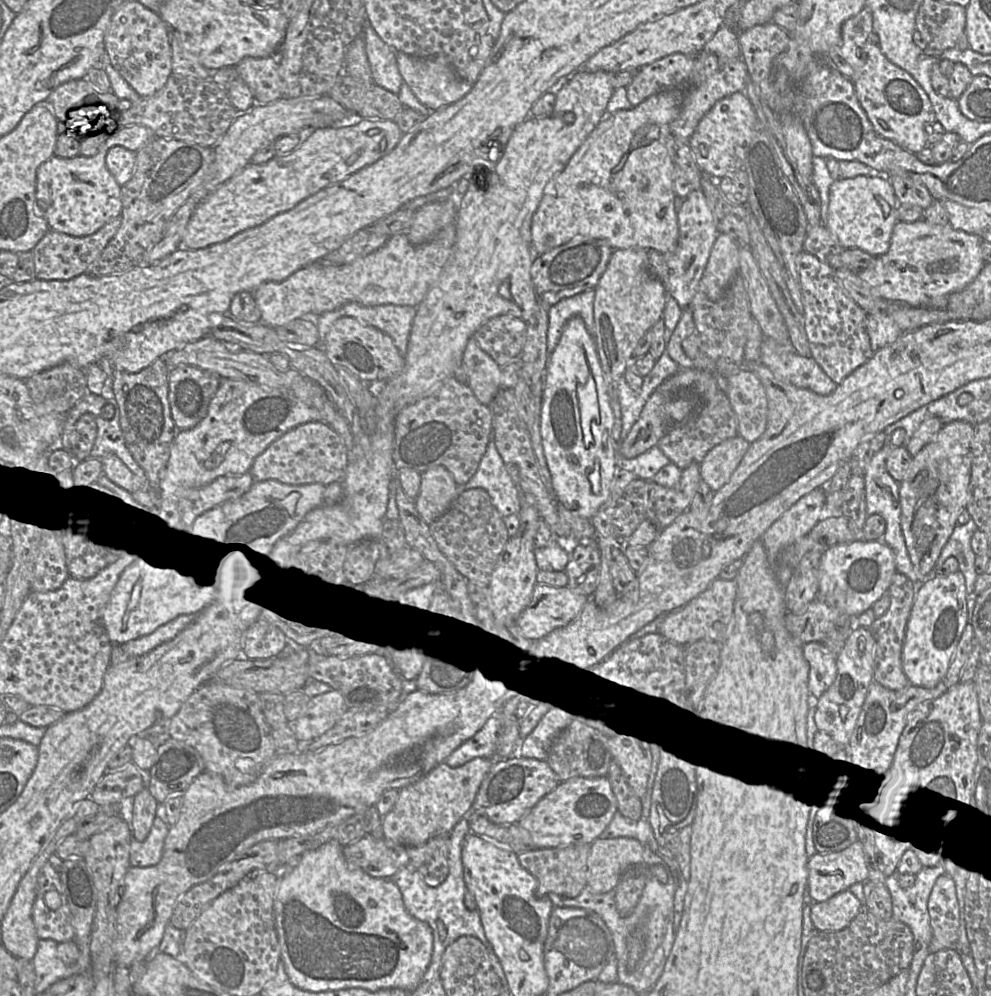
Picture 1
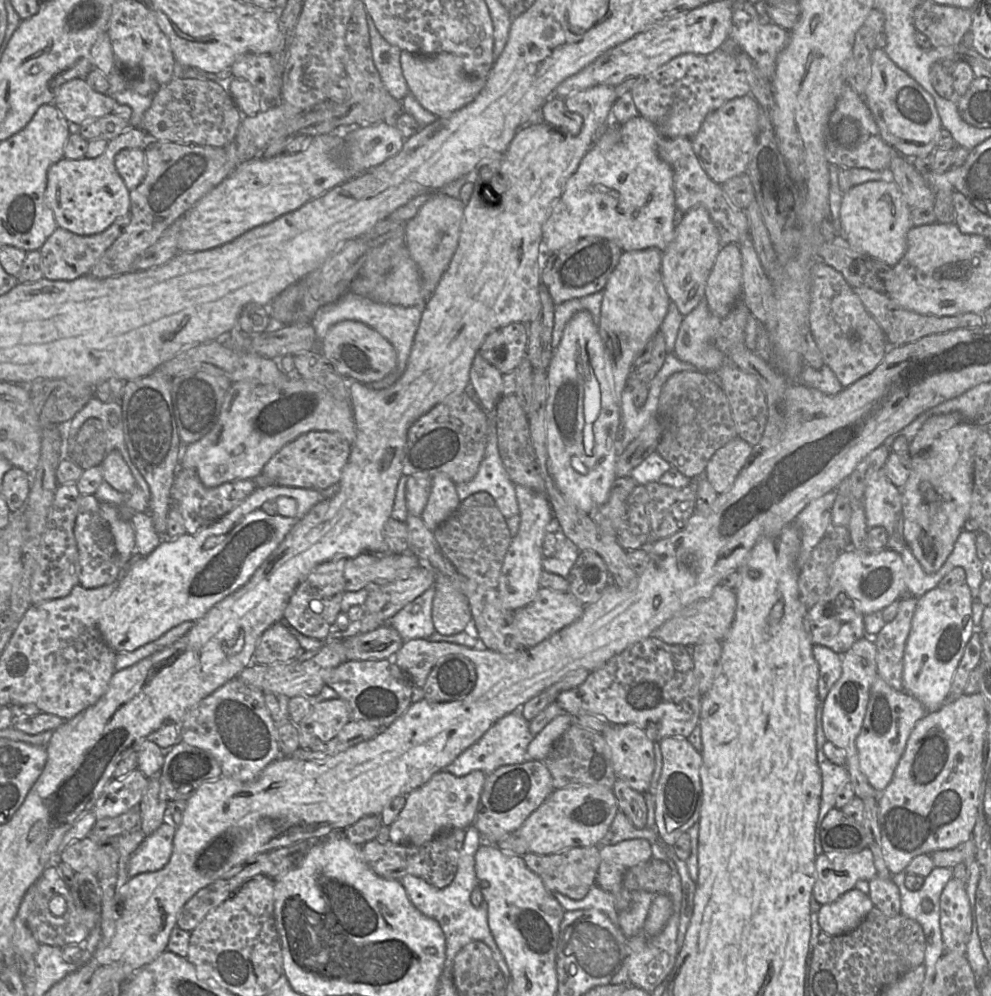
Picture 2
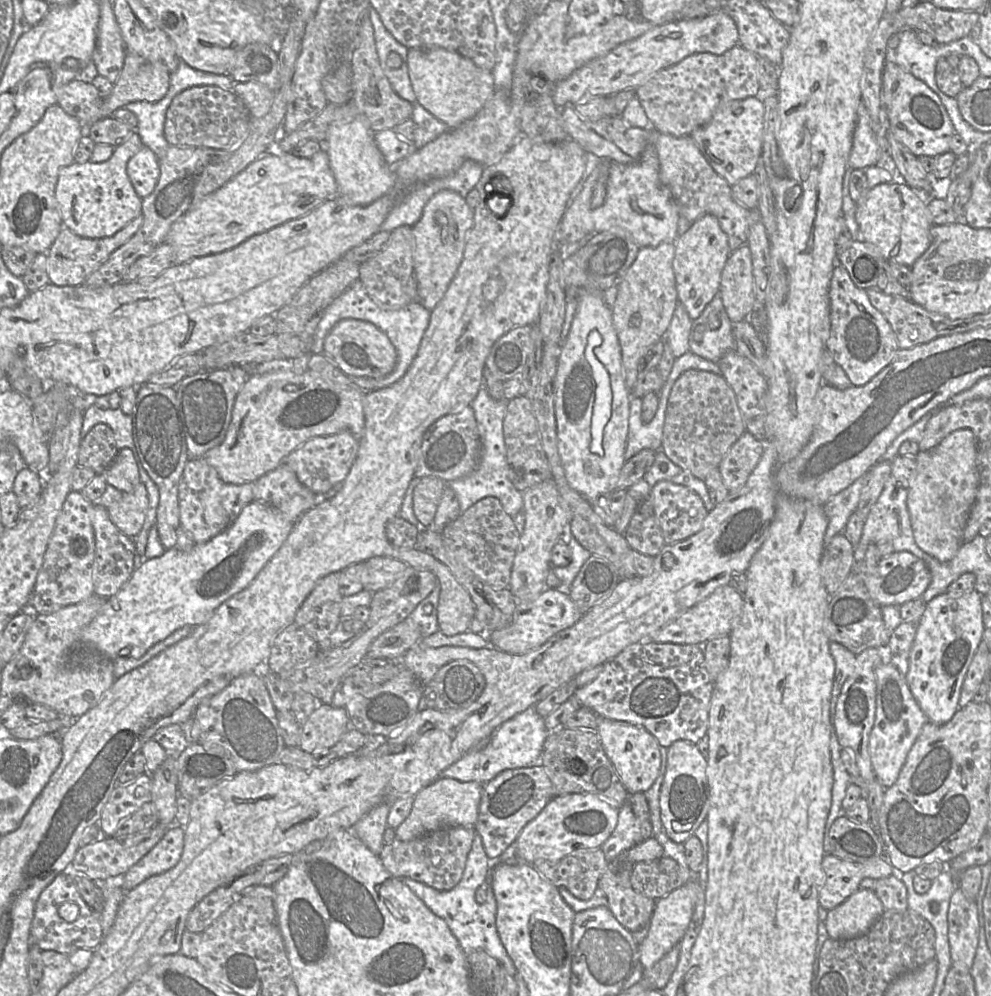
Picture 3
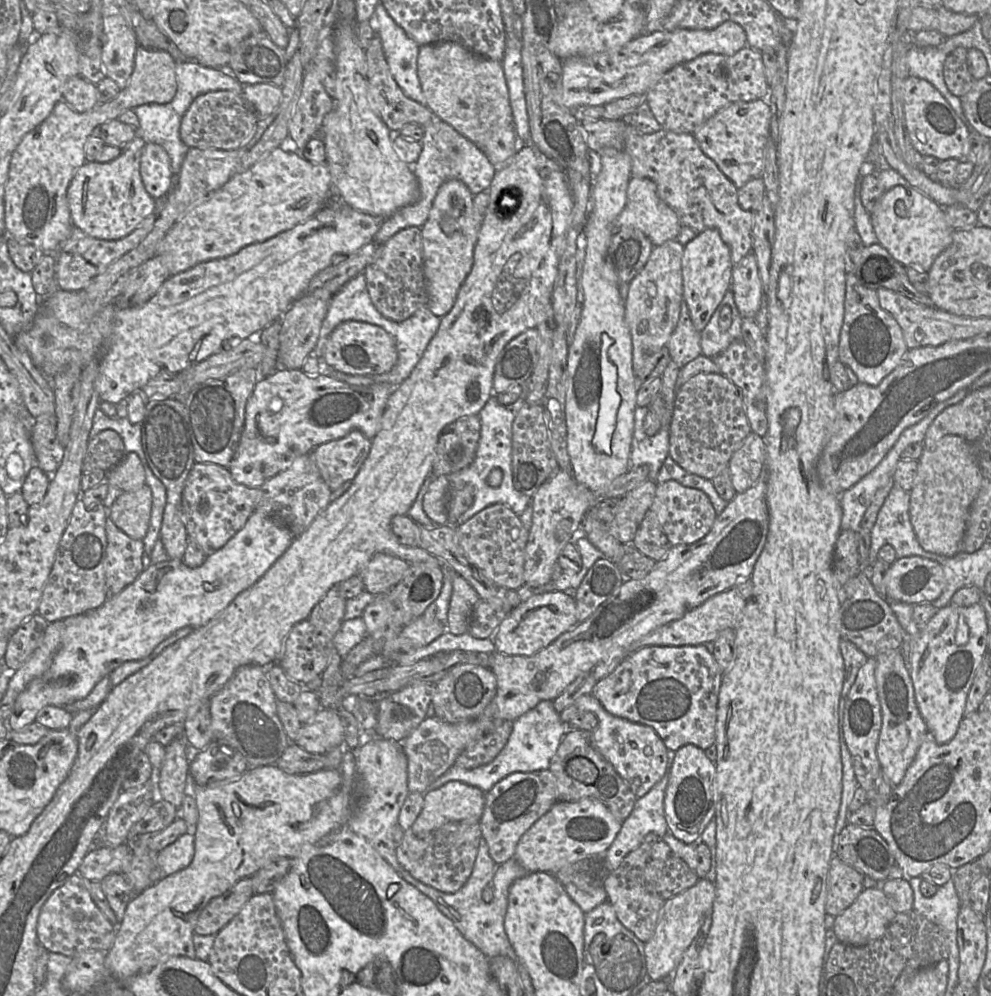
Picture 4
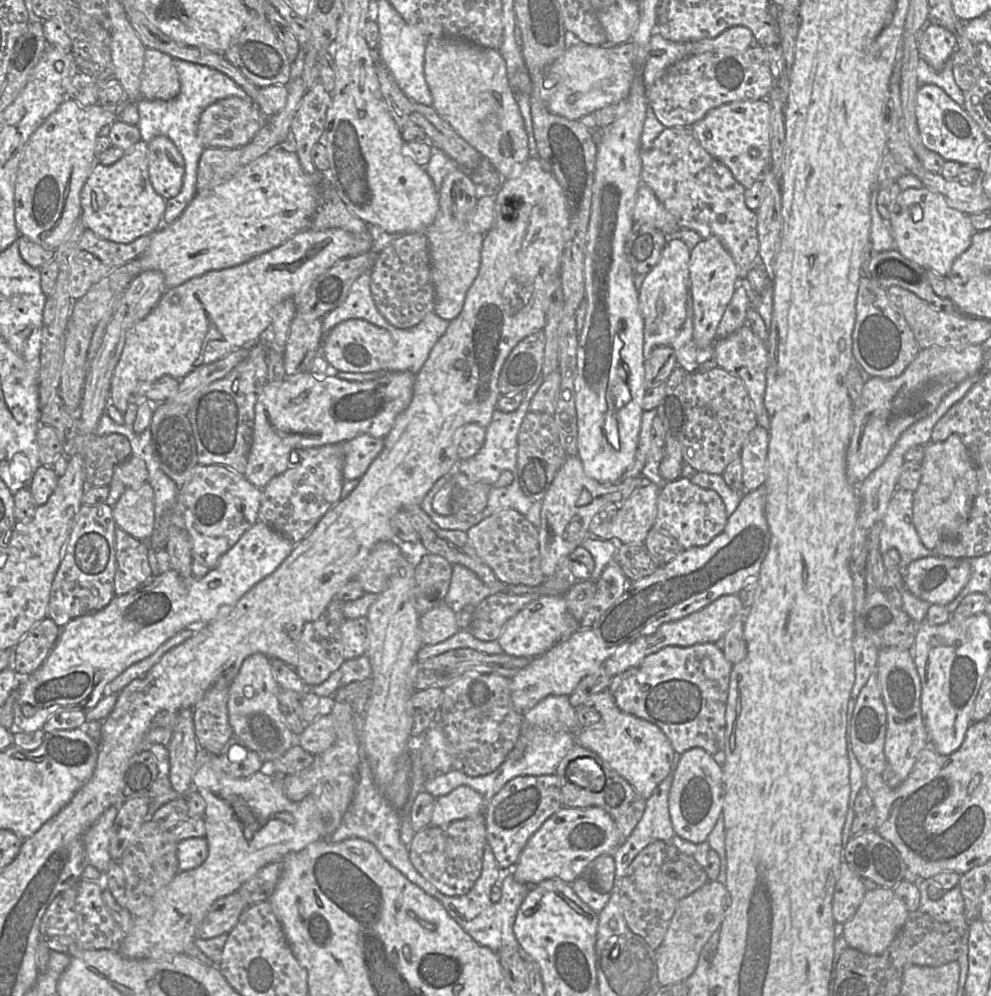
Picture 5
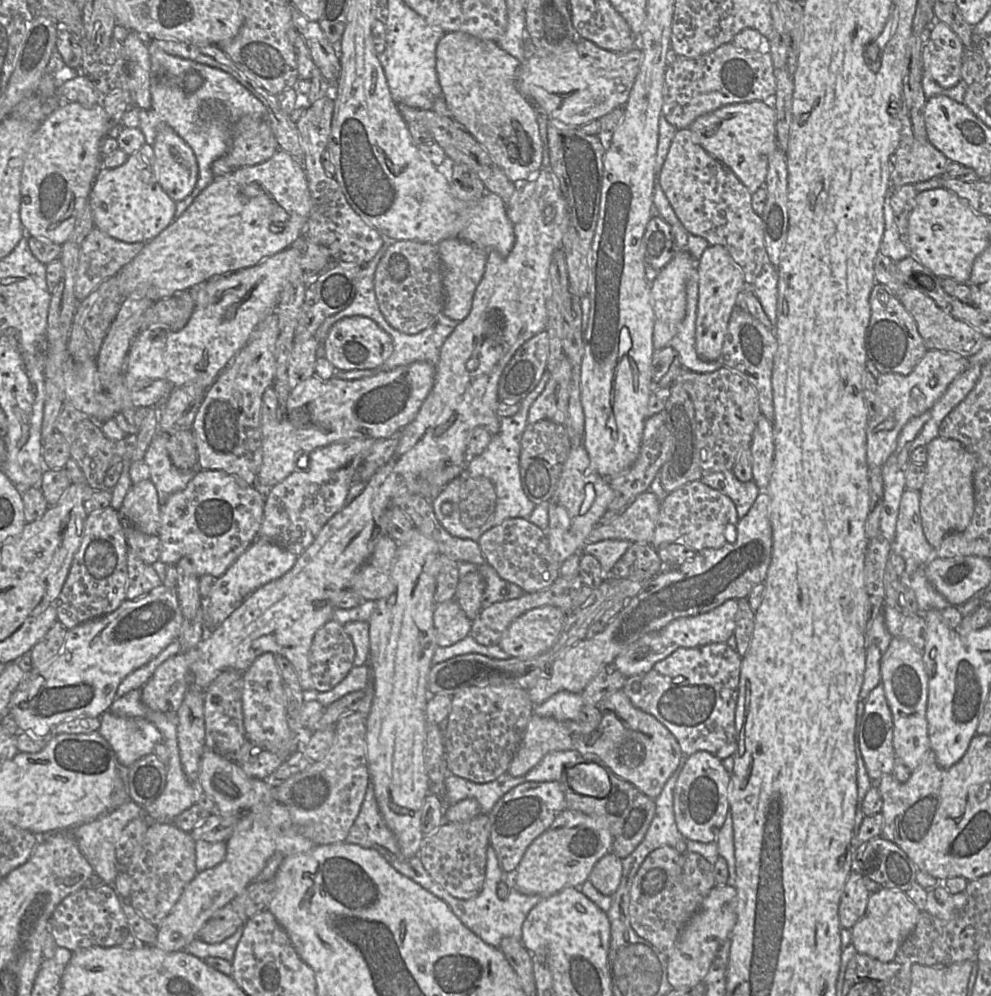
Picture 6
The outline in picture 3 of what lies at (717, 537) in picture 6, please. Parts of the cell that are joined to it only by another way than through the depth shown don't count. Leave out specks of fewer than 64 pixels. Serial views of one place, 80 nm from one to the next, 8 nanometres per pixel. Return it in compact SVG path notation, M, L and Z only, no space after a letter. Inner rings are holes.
M667 480L653 485L648 499L652 502L656 520L667 544L685 540L697 533L709 513L699 494L683 485Z

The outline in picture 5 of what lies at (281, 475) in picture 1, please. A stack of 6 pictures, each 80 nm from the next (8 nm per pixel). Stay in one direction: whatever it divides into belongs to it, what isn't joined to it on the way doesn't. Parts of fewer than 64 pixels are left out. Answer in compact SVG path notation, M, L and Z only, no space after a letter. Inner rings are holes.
M360 434L342 444L345 455L343 477L345 481L359 480L372 462L380 455L384 439Z

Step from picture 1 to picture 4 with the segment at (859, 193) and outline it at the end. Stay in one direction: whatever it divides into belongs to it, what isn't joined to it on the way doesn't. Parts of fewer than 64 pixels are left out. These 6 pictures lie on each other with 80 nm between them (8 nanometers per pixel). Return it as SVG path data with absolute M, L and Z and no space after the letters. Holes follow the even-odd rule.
M898 185L887 190L876 202L875 209L870 214L878 244L906 267L918 268L927 273L937 256L952 242L954 229L947 222L943 206L913 187Z

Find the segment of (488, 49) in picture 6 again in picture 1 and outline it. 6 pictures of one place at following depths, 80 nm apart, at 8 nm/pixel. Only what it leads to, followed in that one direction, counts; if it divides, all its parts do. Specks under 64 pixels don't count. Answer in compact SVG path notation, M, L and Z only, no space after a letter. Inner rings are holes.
M396 52L397 66L403 81L421 104L431 111L437 111L462 99L473 84L460 79L444 58L420 58L404 52Z

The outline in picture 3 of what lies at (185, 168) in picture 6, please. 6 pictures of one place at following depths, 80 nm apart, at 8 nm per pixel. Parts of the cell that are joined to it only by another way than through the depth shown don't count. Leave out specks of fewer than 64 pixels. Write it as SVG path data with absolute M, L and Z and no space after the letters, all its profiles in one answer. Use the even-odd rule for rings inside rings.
M143 146L129 159L126 171L135 192L143 198L157 184L160 175L159 158L151 149Z

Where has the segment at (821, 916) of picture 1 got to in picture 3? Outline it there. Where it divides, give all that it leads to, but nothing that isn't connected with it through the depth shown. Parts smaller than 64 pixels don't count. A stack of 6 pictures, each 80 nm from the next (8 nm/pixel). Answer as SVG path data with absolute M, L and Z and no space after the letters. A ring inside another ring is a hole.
M859 888L843 903L827 912L824 925L832 939L856 938L866 934L885 911L881 900L874 891Z

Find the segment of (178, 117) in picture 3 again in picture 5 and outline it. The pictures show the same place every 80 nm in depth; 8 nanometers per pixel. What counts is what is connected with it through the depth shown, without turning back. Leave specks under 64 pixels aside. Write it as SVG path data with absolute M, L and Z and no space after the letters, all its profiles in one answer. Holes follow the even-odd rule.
M228 97L209 105L200 115L198 136L207 148L239 148L249 143L263 127L266 118L251 100Z

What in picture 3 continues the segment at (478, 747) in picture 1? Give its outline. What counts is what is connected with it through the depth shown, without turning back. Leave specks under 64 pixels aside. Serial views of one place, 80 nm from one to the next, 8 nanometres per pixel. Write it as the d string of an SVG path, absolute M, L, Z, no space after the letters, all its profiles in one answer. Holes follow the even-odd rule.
M530 707L501 724L492 733L485 748L466 753L442 771L439 778L453 778L461 782L473 781L484 785L504 770L542 765L543 745L549 732L544 717L539 715L534 707Z

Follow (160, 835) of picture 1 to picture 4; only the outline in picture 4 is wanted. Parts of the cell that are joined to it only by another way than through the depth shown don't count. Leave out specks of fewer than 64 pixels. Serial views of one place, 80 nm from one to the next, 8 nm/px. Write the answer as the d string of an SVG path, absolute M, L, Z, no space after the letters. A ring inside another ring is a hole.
M188 831L158 852L157 865L160 877L167 877L189 866L194 854L194 835Z

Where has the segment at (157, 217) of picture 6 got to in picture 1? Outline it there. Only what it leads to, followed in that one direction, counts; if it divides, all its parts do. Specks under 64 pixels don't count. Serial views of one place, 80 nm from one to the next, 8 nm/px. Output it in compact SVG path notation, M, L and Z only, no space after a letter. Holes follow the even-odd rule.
M144 126L120 127L106 137L93 156L60 158L53 155L43 162L36 171L35 202L50 230L75 237L88 236L110 220L119 218L122 211L121 186L106 167L106 154L115 146L137 152L152 138L152 133Z

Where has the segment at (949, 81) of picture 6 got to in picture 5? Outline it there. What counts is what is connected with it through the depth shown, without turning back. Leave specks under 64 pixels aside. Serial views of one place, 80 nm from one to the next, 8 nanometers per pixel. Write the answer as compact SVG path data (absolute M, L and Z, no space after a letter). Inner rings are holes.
M929 23L918 41L918 50L932 68L941 70L950 59L957 45L957 37L951 30L937 24Z

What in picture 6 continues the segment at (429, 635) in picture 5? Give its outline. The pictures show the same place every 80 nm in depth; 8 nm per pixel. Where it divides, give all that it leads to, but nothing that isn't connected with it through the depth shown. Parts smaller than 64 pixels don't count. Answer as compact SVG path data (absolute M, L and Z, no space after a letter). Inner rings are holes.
M454 600L436 605L433 623L439 647L451 646L469 636L472 625L472 621Z

